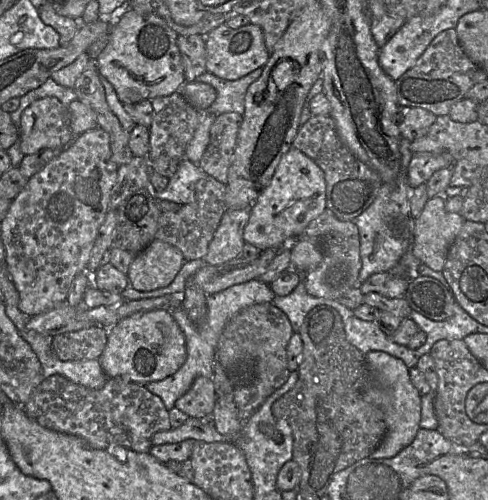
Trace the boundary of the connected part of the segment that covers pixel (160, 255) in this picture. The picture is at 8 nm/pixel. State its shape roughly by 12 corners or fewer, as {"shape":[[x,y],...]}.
{"shape":[[155,239],[126,274],[138,291],[164,288],[184,262],[179,249]]}

